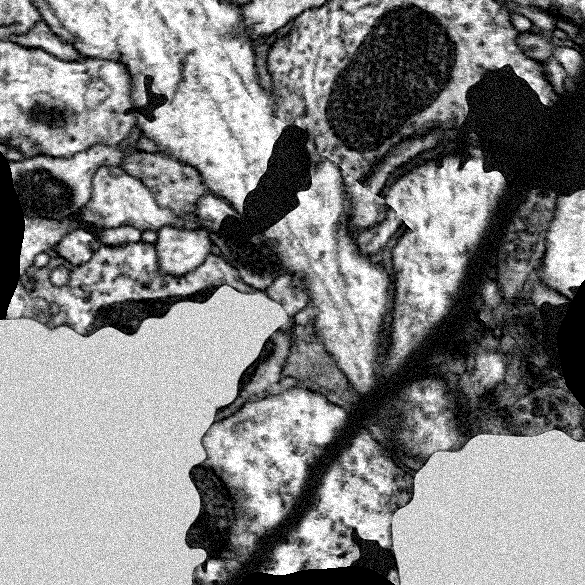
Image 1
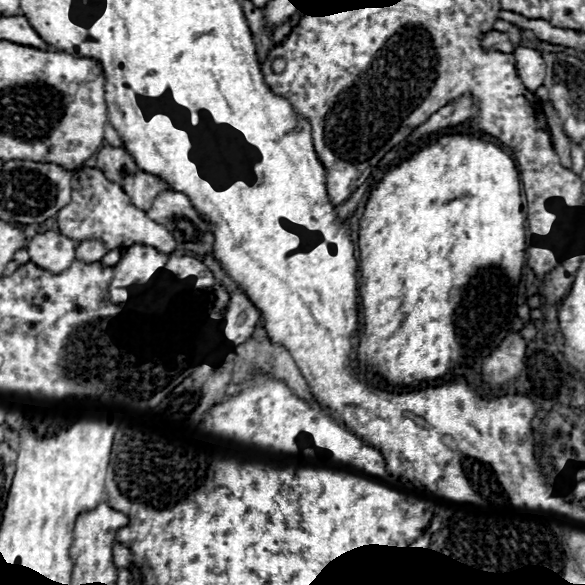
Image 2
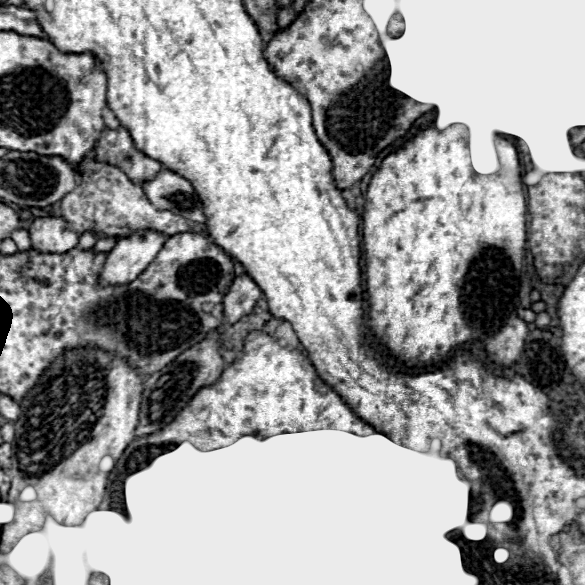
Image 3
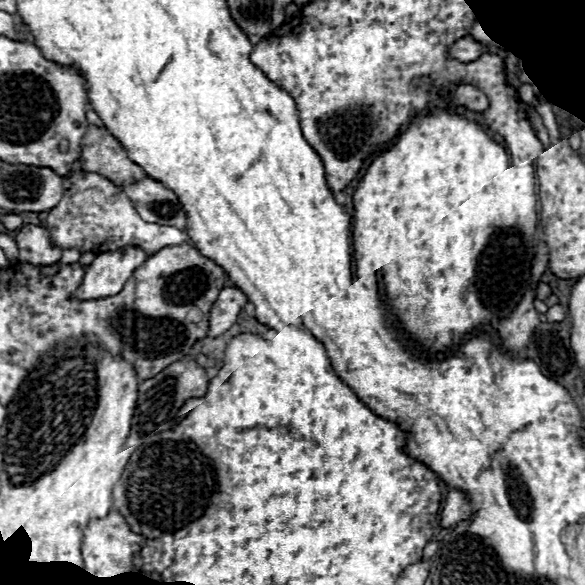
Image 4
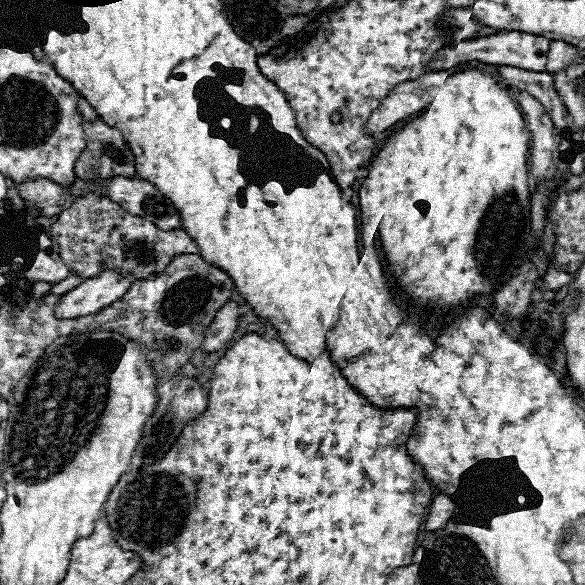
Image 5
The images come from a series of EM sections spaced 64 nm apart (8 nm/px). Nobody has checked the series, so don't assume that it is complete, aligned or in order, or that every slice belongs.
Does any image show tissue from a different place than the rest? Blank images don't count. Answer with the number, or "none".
none

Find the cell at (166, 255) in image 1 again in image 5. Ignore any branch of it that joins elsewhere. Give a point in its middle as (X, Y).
(93, 295)

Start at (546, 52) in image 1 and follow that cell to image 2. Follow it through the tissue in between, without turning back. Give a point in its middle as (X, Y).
(495, 41)

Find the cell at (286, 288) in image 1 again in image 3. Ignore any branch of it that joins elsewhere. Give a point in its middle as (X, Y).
(243, 295)

